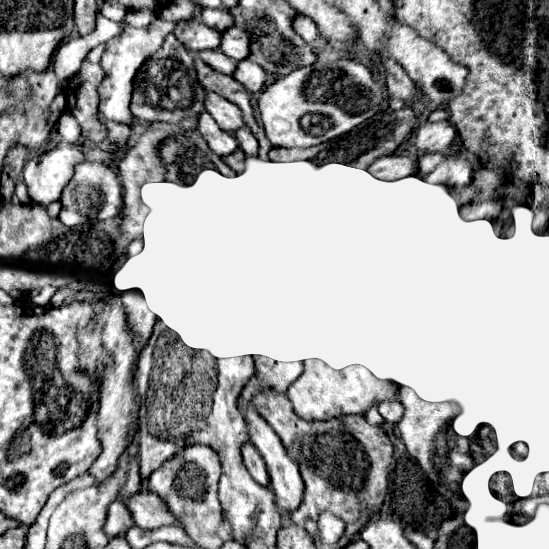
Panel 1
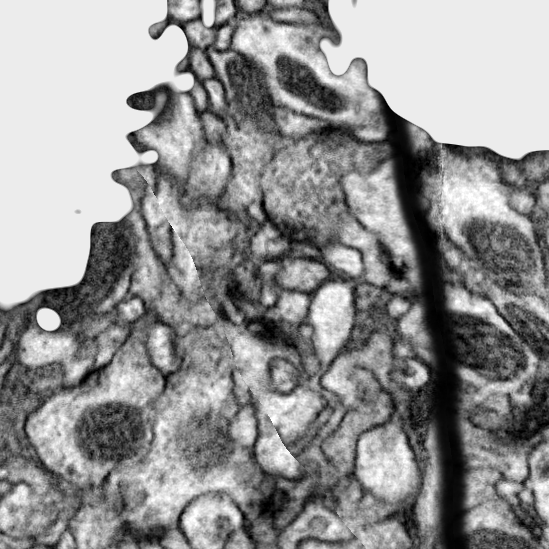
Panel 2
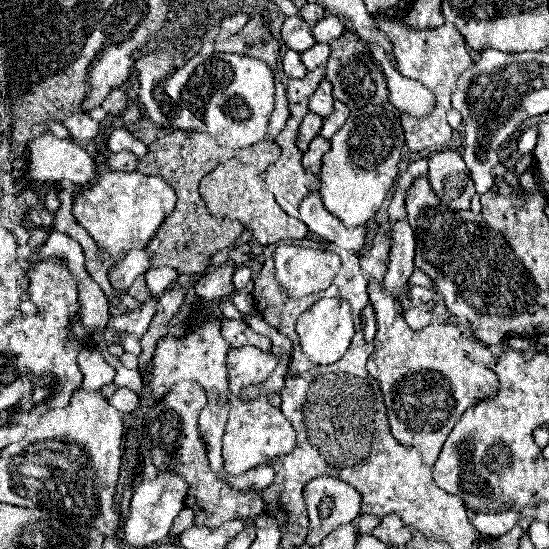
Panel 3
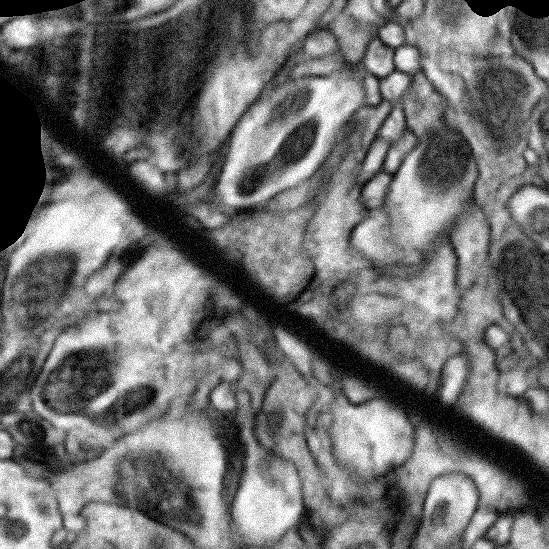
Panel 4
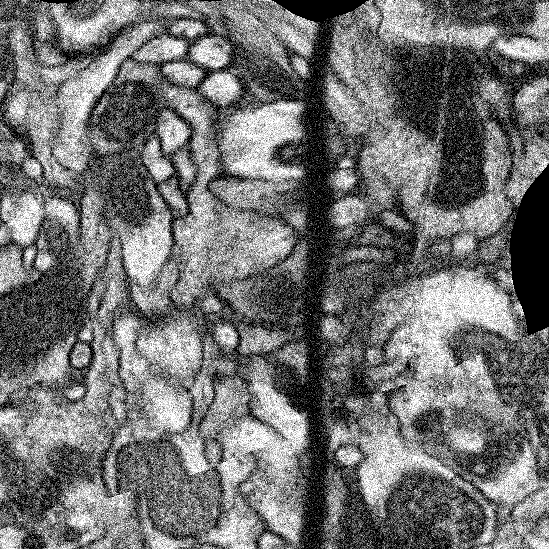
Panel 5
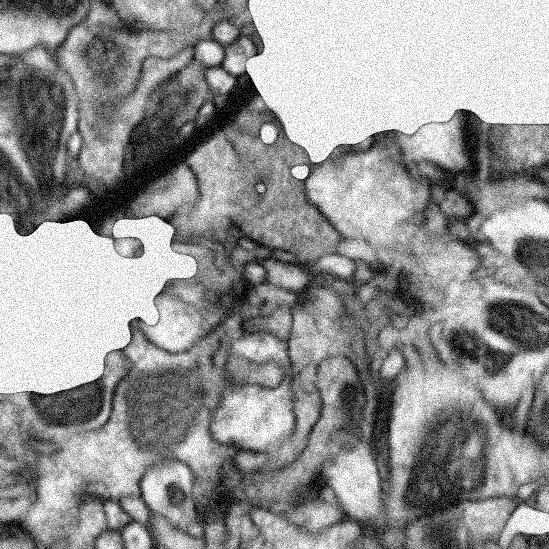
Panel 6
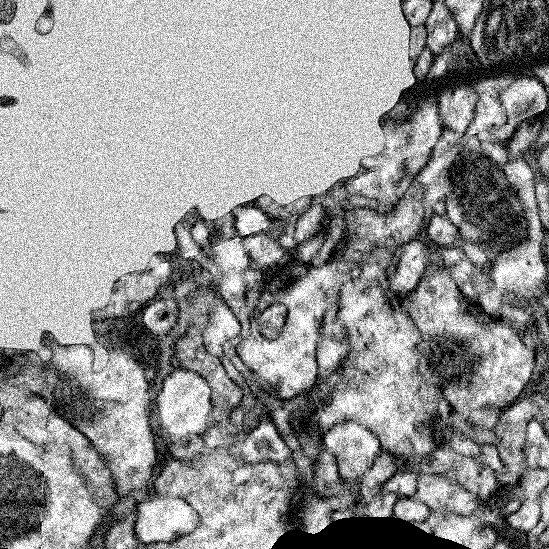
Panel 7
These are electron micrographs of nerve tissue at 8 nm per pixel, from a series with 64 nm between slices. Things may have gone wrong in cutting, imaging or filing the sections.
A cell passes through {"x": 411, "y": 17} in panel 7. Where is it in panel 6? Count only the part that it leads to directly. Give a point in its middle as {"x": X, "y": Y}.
{"x": 222, "y": 83}

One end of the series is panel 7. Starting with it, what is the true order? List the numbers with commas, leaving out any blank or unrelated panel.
7, 2, 4, 6, 3, 5, 1

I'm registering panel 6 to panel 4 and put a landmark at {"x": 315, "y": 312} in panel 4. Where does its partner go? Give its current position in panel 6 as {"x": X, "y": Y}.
{"x": 238, "y": 258}

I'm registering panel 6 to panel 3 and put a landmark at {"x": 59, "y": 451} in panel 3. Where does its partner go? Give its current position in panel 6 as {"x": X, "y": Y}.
{"x": 446, "y": 420}

